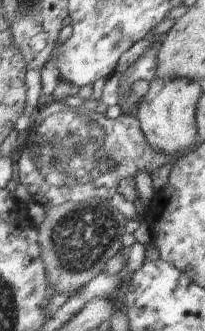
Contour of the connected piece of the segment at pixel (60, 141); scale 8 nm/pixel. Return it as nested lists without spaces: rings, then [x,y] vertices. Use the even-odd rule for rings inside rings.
[[[75,94],[67,96],[65,100],[48,102],[45,108],[37,112],[36,124],[27,129],[26,144],[21,148],[21,155],[17,160],[17,176],[30,192],[31,200],[46,207],[62,205],[66,202],[87,202],[95,196],[111,200],[116,193],[119,183],[129,178],[135,178],[141,170],[157,170],[165,166],[169,156],[155,150],[145,140],[136,116],[120,115],[118,119],[106,117],[108,106],[101,100],[84,98]]]

